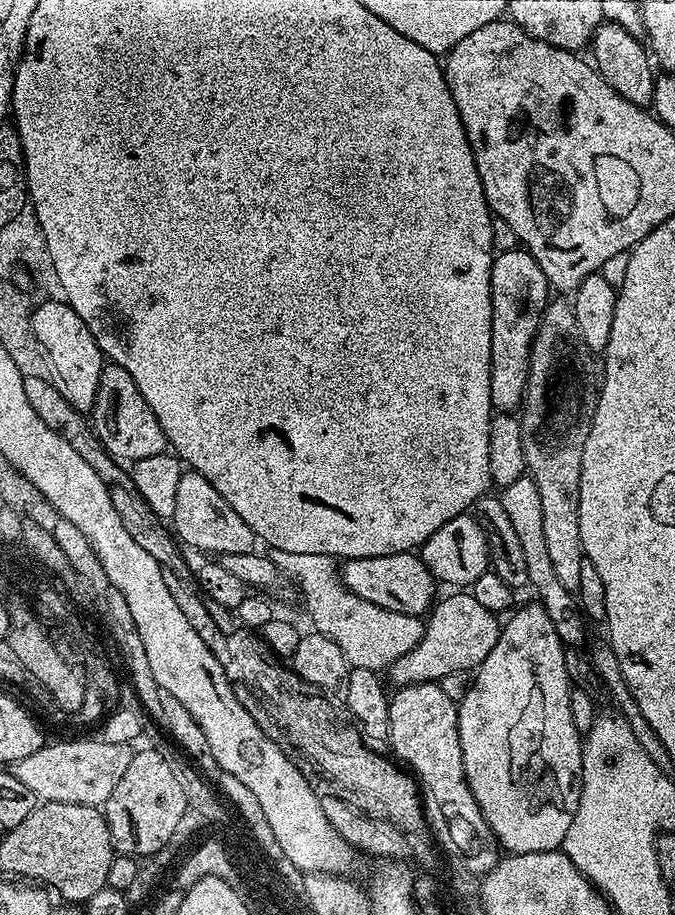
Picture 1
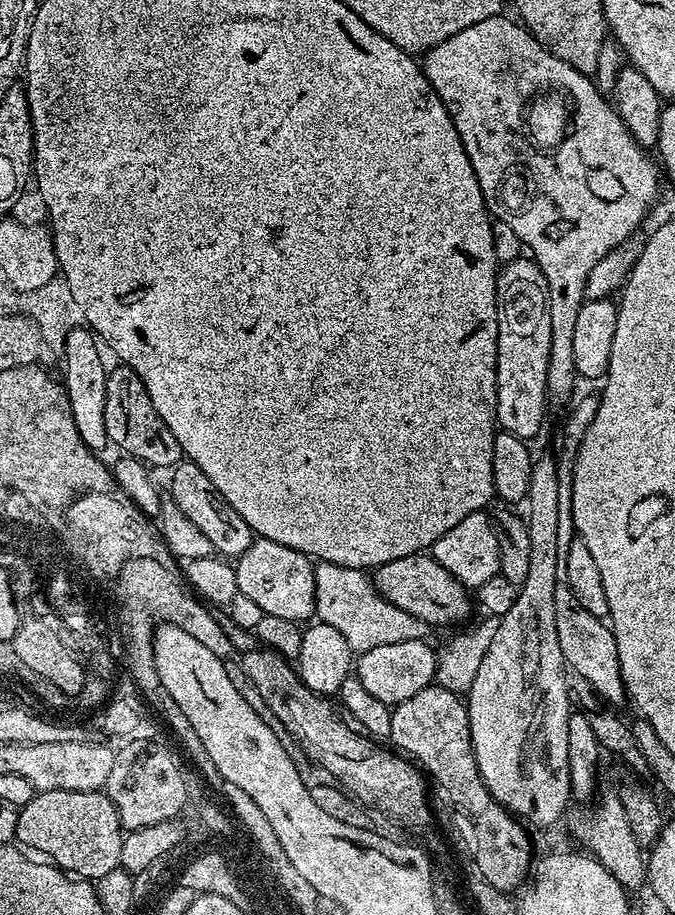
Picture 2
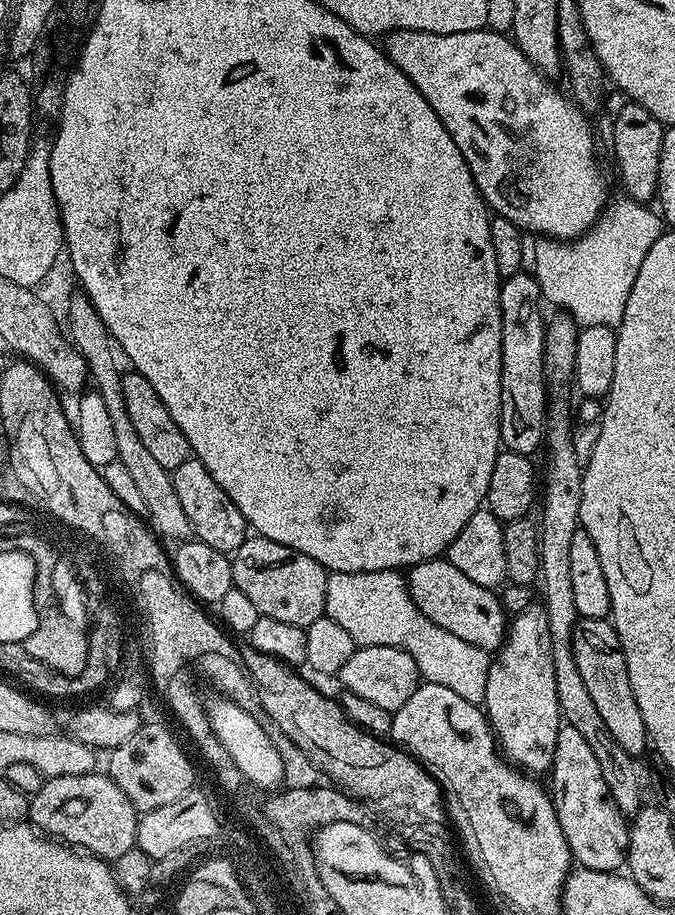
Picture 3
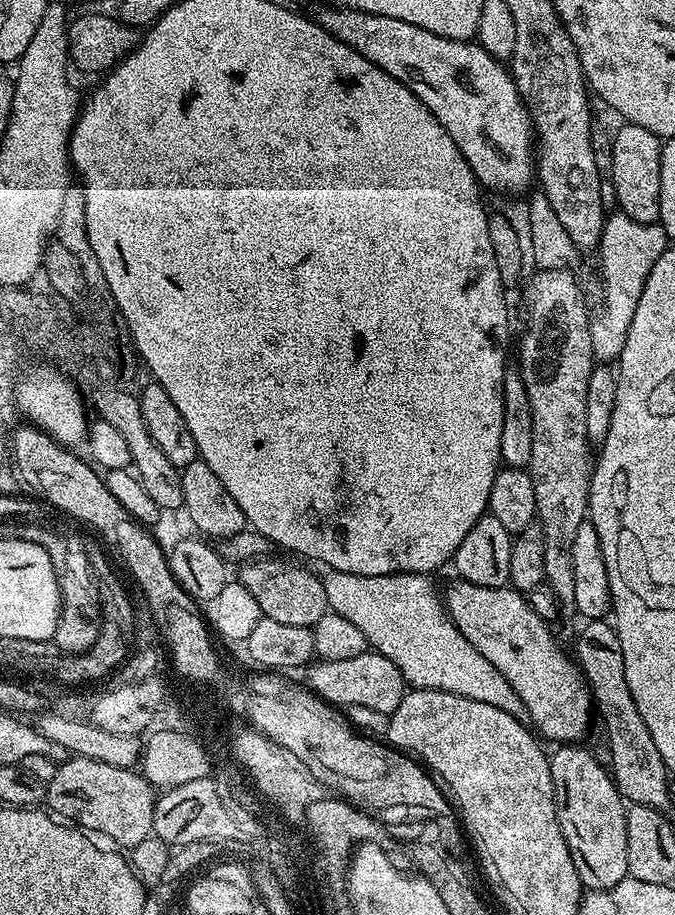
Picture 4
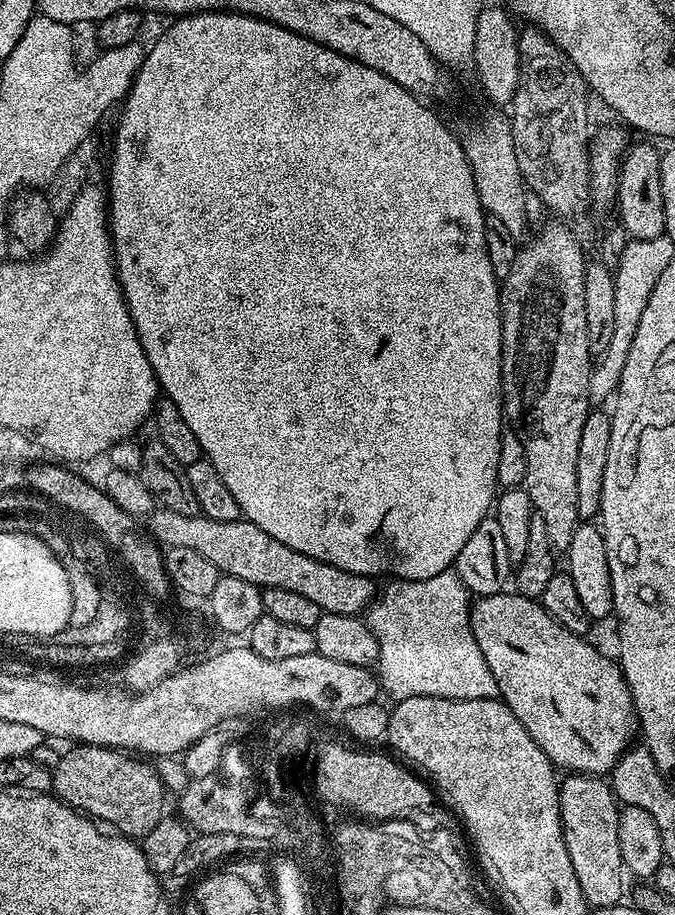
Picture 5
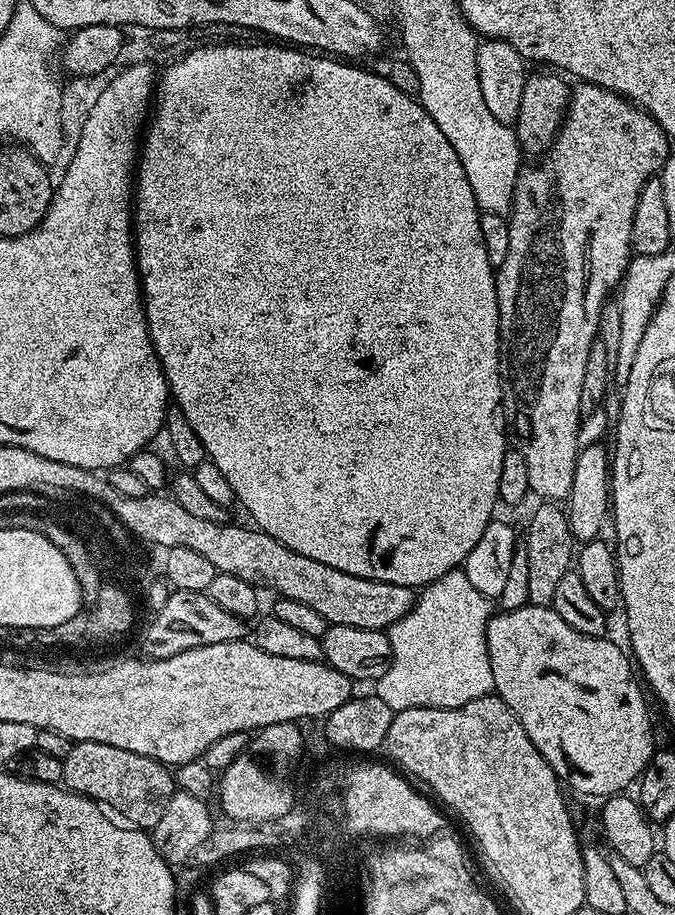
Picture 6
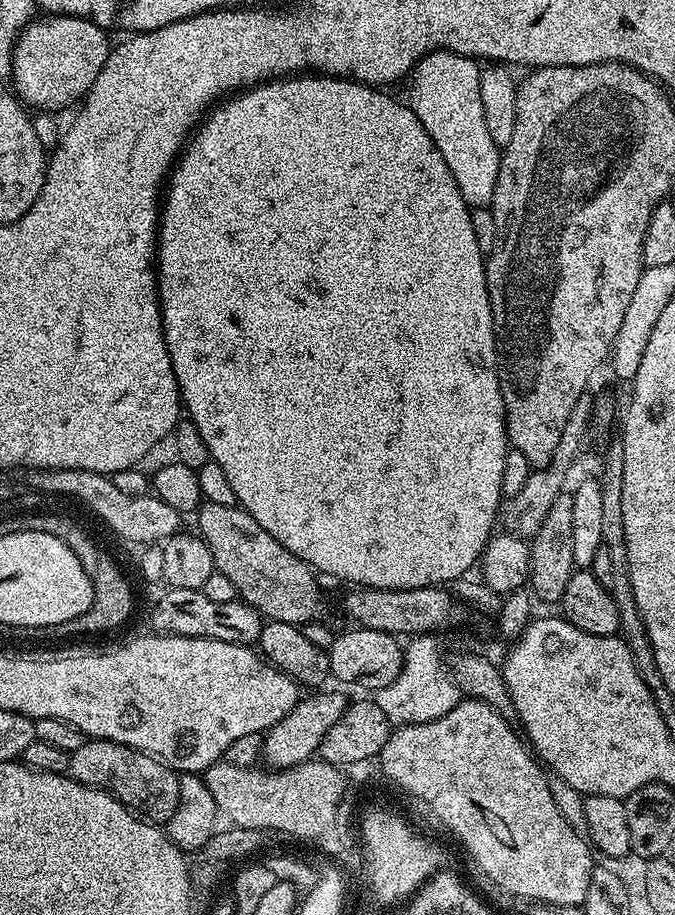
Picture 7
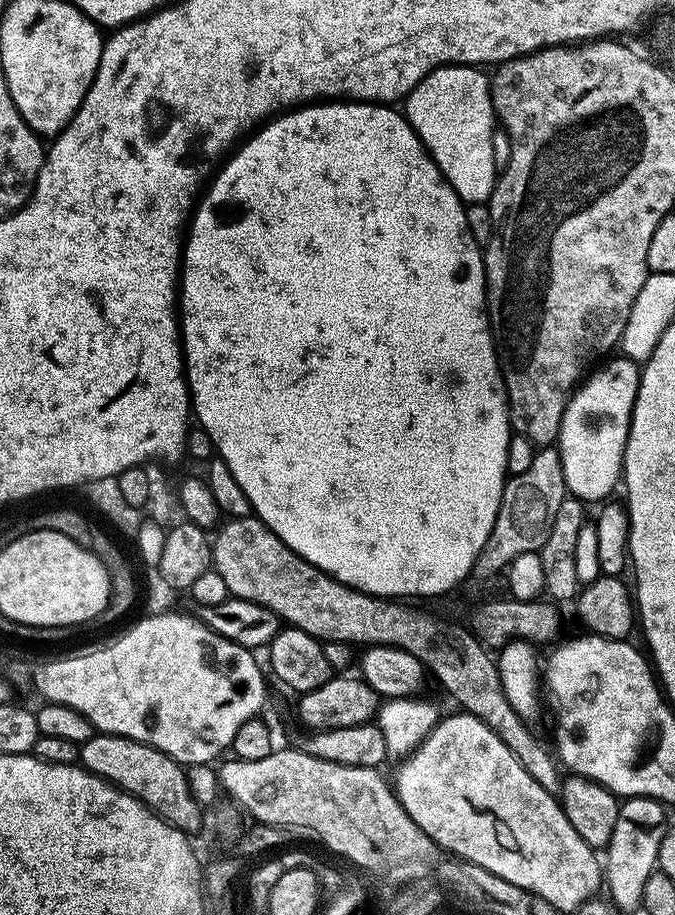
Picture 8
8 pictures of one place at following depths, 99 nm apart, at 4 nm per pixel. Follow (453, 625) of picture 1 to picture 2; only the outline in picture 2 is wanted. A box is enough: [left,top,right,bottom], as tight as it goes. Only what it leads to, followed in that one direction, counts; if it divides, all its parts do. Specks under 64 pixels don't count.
[354,639,437,706]

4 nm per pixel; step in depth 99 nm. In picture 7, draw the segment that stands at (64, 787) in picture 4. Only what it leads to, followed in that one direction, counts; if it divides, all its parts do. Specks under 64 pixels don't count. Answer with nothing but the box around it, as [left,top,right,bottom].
[68,739,180,822]

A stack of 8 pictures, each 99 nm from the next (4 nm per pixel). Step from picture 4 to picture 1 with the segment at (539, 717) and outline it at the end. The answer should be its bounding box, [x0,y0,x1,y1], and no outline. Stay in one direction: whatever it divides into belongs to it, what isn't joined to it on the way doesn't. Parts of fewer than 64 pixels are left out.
[342,551,438,617]

